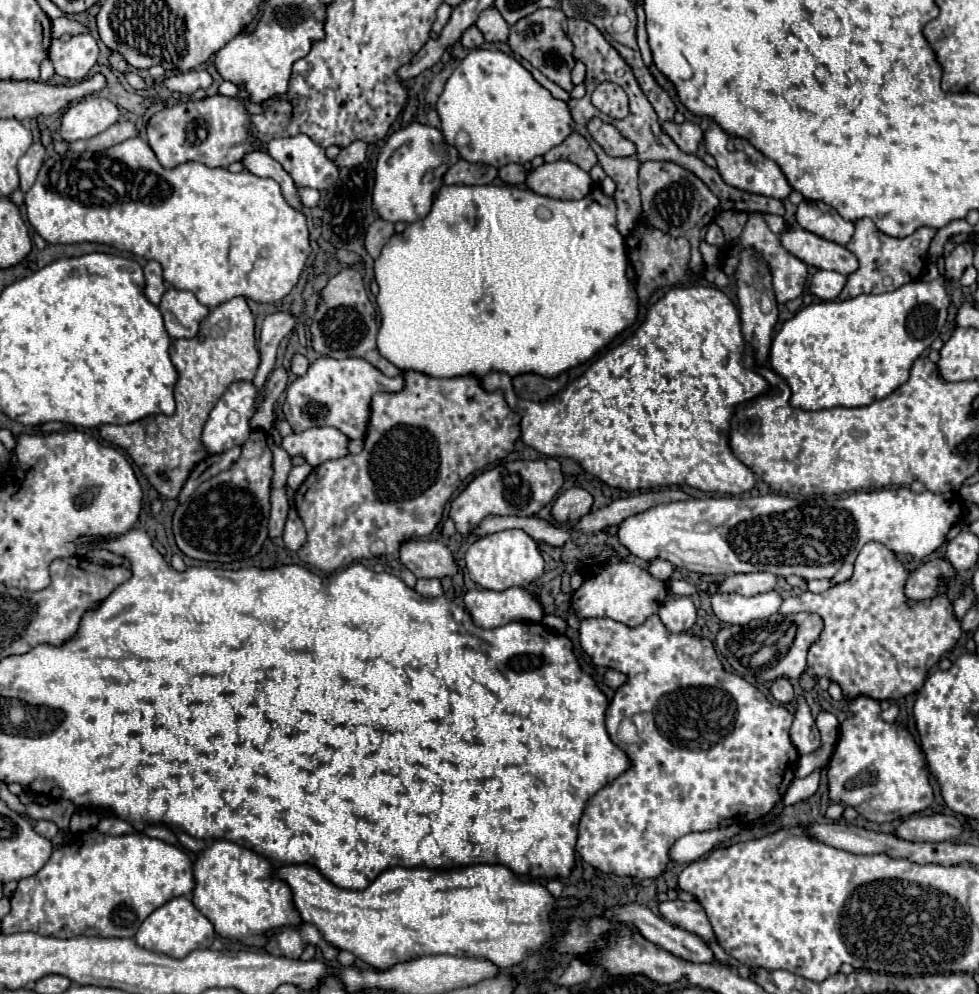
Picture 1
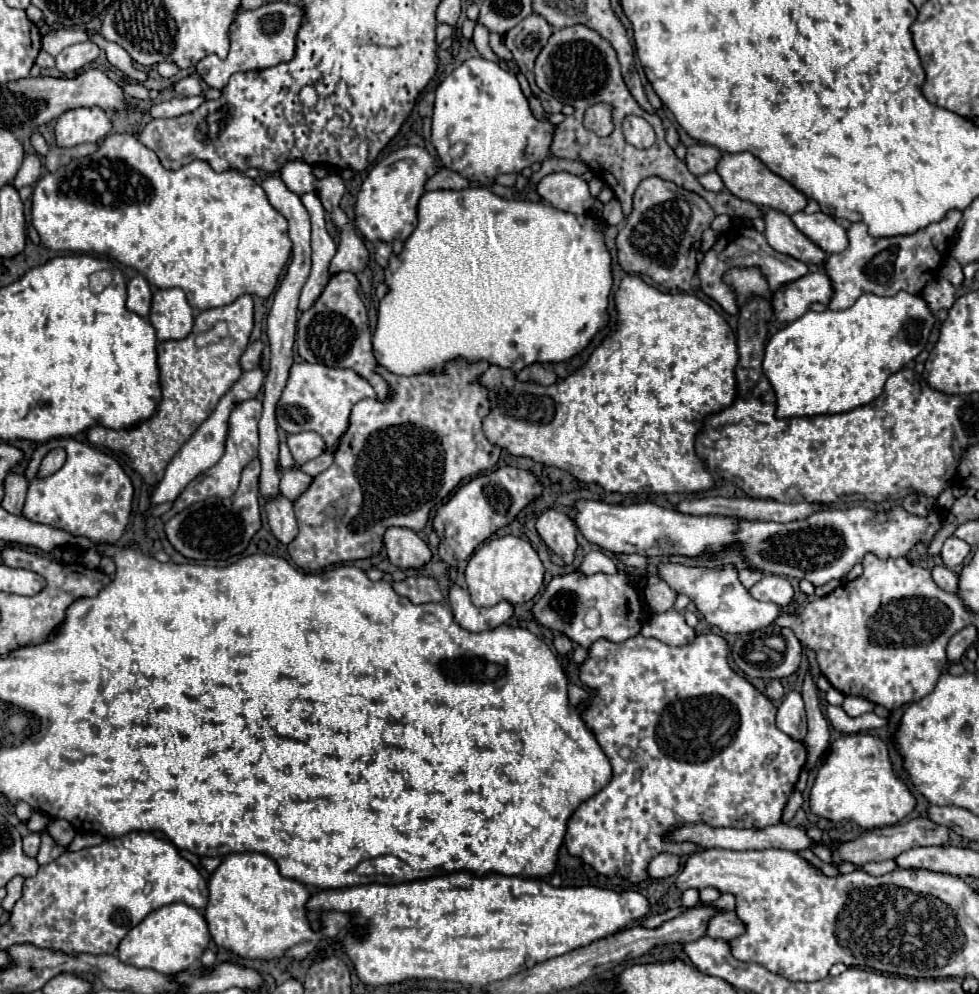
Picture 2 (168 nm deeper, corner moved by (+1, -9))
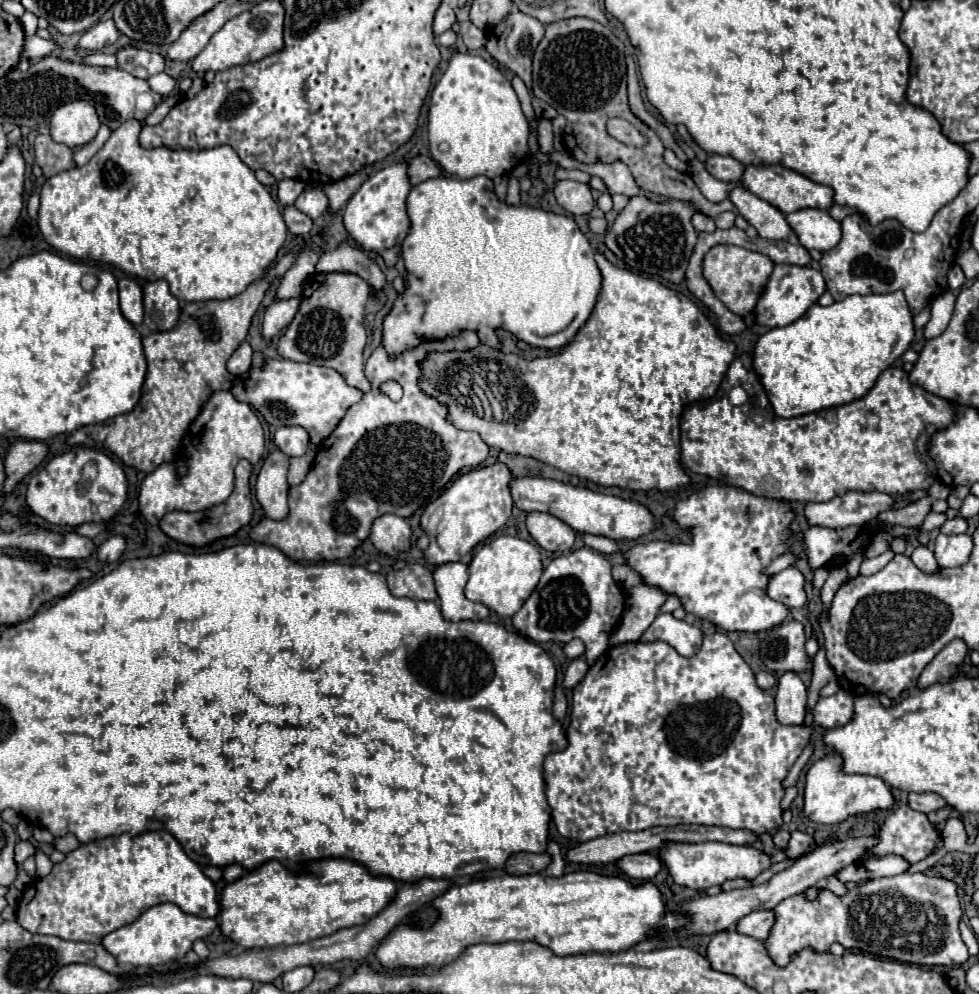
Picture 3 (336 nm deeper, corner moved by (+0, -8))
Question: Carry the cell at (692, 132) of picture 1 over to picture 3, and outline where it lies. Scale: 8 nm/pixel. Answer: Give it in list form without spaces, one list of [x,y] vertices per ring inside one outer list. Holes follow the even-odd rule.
[[[712,154],[708,160],[706,160],[706,170],[722,180],[722,182],[734,182],[738,184],[742,180],[742,174],[744,174],[744,164],[730,158],[730,156],[718,156],[718,154]]]

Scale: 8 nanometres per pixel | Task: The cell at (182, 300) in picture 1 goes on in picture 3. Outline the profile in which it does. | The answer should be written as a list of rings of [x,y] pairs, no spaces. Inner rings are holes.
[[[154,280],[144,286],[144,326],[150,332],[168,330],[176,324],[176,316],[180,316],[178,300],[168,292],[168,284],[164,280]]]

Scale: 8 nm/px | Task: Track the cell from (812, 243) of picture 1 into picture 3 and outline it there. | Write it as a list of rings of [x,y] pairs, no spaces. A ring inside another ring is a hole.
[[[736,186],[728,192],[728,198],[736,206],[738,214],[744,216],[746,222],[752,224],[762,238],[786,240],[792,234],[784,214],[772,204],[768,204],[766,200],[752,194],[750,190]]]

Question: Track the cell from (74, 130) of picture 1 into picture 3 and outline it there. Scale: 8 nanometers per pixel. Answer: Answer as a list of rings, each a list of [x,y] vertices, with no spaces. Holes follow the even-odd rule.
[[[74,100],[56,108],[50,118],[50,136],[58,144],[66,144],[68,148],[78,148],[96,136],[100,128],[100,118],[96,108],[86,100]]]

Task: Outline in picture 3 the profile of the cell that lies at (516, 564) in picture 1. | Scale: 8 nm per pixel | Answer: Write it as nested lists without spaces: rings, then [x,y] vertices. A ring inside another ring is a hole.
[[[498,536],[476,550],[468,570],[470,578],[464,588],[466,598],[484,604],[500,618],[510,618],[520,610],[520,606],[536,588],[542,574],[542,562],[540,562],[540,552],[532,542],[512,536]]]

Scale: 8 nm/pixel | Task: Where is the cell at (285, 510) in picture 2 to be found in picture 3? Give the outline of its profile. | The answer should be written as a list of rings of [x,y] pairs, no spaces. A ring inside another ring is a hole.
[[[272,452],[264,460],[256,478],[256,498],[262,504],[264,512],[274,520],[282,520],[284,516],[288,516],[288,460],[290,458],[284,456],[284,452]]]

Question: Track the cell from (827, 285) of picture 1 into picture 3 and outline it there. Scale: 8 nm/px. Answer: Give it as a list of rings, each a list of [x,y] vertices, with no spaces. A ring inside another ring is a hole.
[[[774,264],[774,270],[754,308],[756,324],[768,326],[768,328],[788,326],[792,324],[792,320],[798,320],[800,316],[804,316],[804,312],[808,312],[808,308],[816,304],[824,292],[826,292],[826,284],[818,270],[810,266],[796,266],[796,264]]]

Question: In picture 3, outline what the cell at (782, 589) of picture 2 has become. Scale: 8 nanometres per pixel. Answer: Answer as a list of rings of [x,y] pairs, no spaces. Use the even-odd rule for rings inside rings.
[[[786,568],[780,574],[774,574],[768,584],[768,596],[788,608],[802,608],[806,604],[802,572],[796,568]]]

